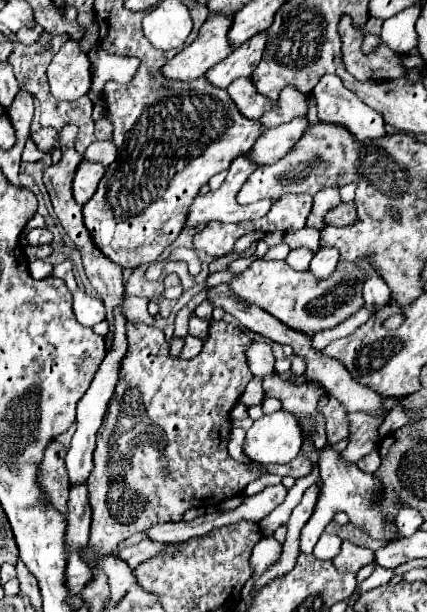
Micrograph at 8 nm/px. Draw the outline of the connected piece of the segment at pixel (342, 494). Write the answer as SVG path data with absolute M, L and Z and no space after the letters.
M326 445L320 451L318 457L318 467L320 467L320 481L322 481L322 491L314 509L314 515L310 517L310 521L306 523L306 527L300 533L300 551L302 553L312 553L316 541L320 539L324 527L330 523L330 519L338 513L338 511L346 511L350 515L350 521L354 525L364 527L374 539L382 539L382 541L390 541L396 539L396 525L386 523L384 521L384 513L380 509L380 505L376 505L378 497L378 487L380 481L374 475L368 475L364 471L360 471L354 463L348 463L346 459L342 459L342 455L338 451L334 451L330 445Z

